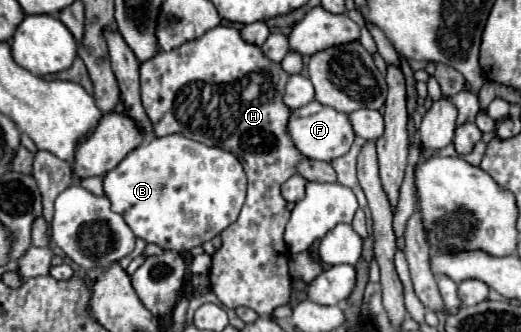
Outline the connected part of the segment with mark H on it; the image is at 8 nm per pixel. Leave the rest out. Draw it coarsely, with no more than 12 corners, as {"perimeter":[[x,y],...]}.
{"perimeter":[[234,26],[140,64],[156,136],[228,150],[248,196],[210,282],[270,316],[292,278],[288,78]]}

